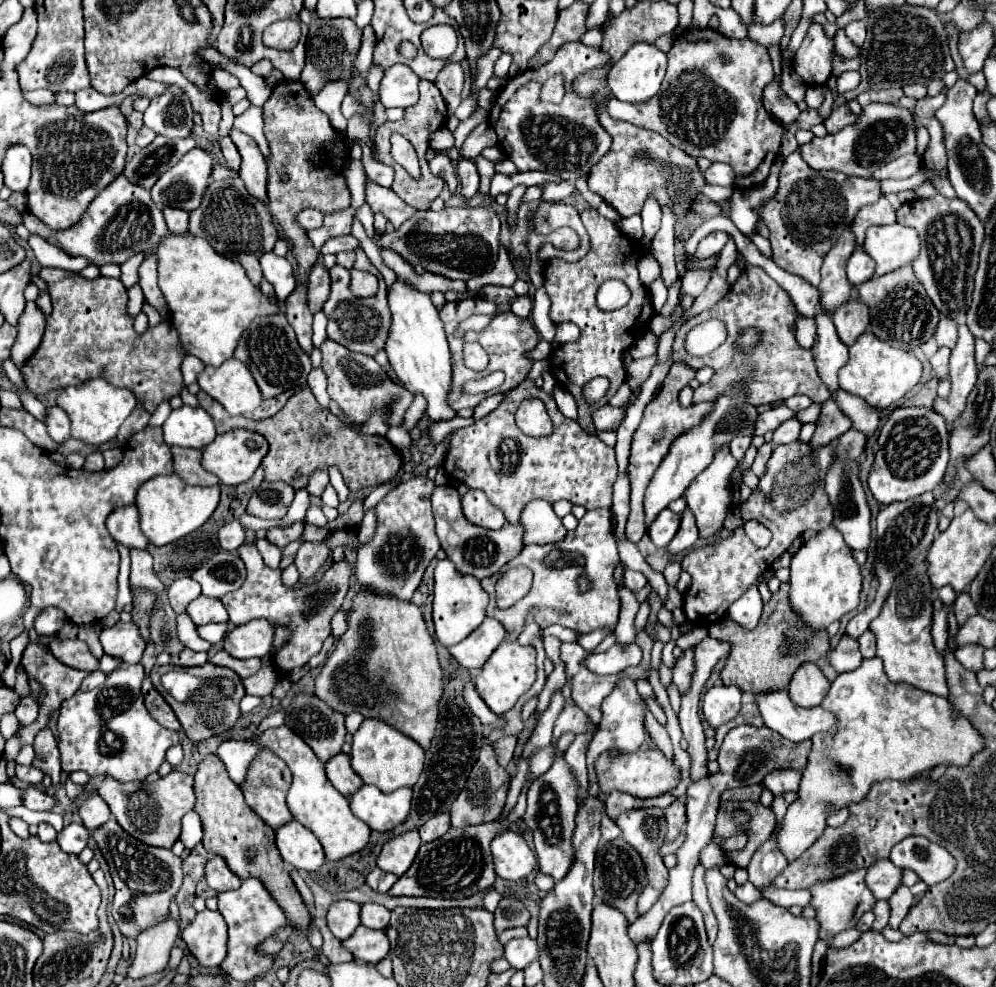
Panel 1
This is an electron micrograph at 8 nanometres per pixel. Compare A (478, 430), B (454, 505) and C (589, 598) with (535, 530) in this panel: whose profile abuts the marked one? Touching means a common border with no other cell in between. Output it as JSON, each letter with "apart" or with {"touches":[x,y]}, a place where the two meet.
{"A":{"touches":[533,500]},"B":{"touches":[522,533]},"C":{"touches":[547,543]}}

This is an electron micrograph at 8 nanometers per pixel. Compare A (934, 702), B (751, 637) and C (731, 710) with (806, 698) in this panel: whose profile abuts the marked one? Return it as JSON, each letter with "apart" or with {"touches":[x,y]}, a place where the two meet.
{"A":{"touches":[826,694]},"B":{"touches":[798,668]},"C":"apart"}

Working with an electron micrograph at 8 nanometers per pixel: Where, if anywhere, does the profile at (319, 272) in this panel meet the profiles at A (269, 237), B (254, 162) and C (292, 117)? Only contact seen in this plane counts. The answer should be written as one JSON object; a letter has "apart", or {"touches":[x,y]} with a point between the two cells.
{"A":"apart","B":"apart","C":{"touches":[307,286]}}

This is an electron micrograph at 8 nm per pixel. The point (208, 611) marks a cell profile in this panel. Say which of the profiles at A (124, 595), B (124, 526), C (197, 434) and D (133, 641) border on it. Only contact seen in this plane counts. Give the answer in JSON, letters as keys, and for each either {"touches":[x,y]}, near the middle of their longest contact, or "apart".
{"A":"apart","B":"apart","C":"apart","D":"apart"}

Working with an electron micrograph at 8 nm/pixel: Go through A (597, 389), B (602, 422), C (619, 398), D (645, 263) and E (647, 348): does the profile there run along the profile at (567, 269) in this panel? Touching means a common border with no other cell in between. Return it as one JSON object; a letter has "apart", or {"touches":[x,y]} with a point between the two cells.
{"A":{"touches":[587,383]},"B":{"touches":[596,410]},"C":{"touches":[616,391]},"D":{"touches":[637,271]},"E":{"touches":[637,340]}}

